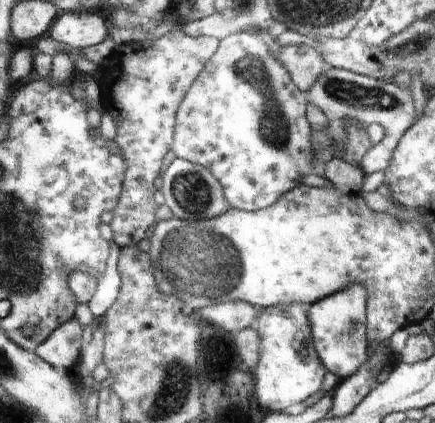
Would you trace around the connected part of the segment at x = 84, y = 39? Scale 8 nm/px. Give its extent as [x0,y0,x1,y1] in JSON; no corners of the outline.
[50,10,108,50]

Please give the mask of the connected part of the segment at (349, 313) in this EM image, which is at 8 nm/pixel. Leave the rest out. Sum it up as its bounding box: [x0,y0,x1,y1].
[307,285,369,379]

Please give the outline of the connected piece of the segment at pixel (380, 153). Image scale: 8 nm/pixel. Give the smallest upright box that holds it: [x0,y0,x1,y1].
[304,66,416,177]

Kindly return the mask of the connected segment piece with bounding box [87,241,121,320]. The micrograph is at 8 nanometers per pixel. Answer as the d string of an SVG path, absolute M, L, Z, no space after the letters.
M113 241L110 242L110 256L107 257L105 272L98 278L96 291L87 303L94 320L104 317L108 308L116 301L119 285L117 260L120 250Z

